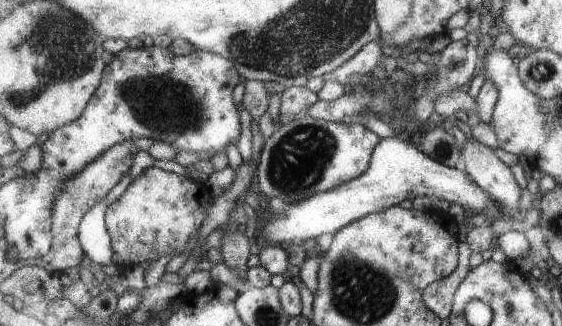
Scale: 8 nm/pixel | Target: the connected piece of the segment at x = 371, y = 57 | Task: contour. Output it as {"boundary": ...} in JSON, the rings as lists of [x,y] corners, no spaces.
{"boundary":[[[371,41],[351,61],[345,63],[337,71],[327,74],[325,79],[349,85],[350,77],[353,74],[372,72],[385,57],[383,46],[380,45],[380,42]]]}

